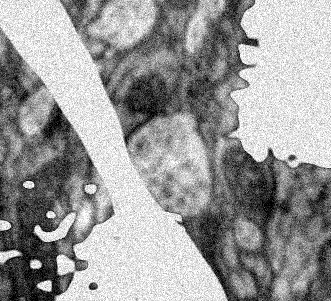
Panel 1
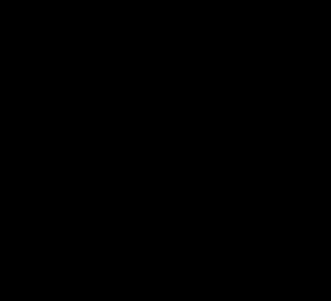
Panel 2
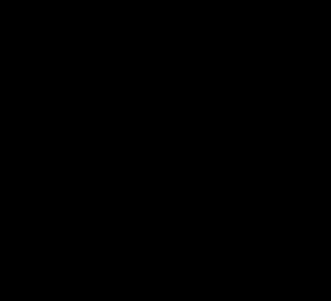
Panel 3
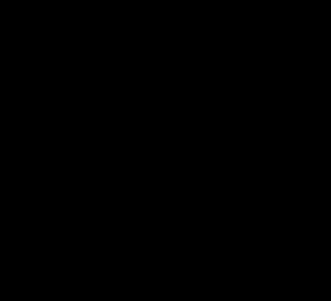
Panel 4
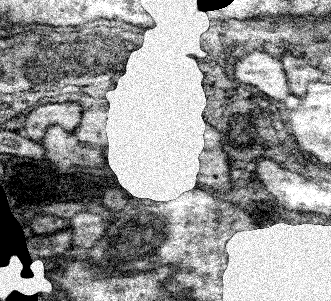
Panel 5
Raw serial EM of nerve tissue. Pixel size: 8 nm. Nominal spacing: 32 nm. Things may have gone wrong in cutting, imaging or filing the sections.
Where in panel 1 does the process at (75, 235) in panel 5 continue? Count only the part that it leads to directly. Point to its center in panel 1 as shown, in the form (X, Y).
(248, 236)

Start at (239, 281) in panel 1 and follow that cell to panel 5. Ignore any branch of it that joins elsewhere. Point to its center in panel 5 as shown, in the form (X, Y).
(46, 225)

